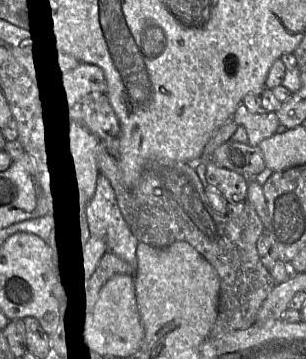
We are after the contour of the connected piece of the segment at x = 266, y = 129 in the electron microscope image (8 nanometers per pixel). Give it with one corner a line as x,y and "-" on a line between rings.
240,104
232,116
232,120
243,126
248,135
248,144
258,146
259,143
277,133
281,125
275,112
265,114
253,114
244,104

